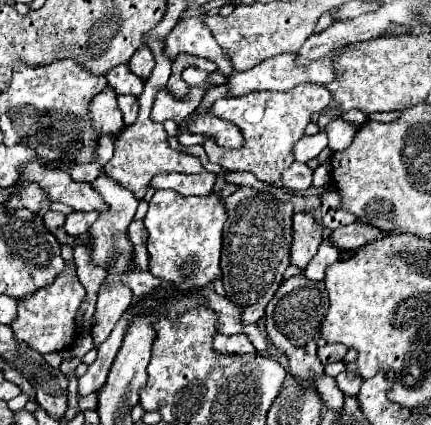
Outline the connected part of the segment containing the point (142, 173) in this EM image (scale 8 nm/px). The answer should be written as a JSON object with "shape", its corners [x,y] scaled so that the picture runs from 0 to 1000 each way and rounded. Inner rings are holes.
{"shape":[[[348,92],[348,115],[357,125],[357,139],[362,139],[362,158],[357,167],[348,172],[348,181],[334,191],[334,214],[329,224],[320,228],[320,247],[325,247],[325,261],[320,261],[320,280],[292,299],[288,318],[278,318],[278,336],[269,336],[269,355],[265,355],[265,369],[241,388],[241,412],[269,431],[278,431],[283,440],[292,440],[297,449],[306,449],[316,459],[316,468],[334,468],[339,459],[339,445],[353,426],[357,412],[371,412],[371,407],[394,407],[394,402],[408,402],[408,407],[450,407],[450,402],[464,402],[469,388],[459,379],[459,369],[450,365],[422,365],[422,360],[408,360],[394,336],[390,336],[390,313],[381,308],[381,294],[376,289],[362,289],[348,280],[348,256],[353,256],[353,242],[362,233],[362,224],[371,219],[371,209],[385,205],[385,191],[394,181],[394,153],[390,139],[381,139],[376,129],[376,111],[381,111],[381,96],[362,96],[362,92]]]}

